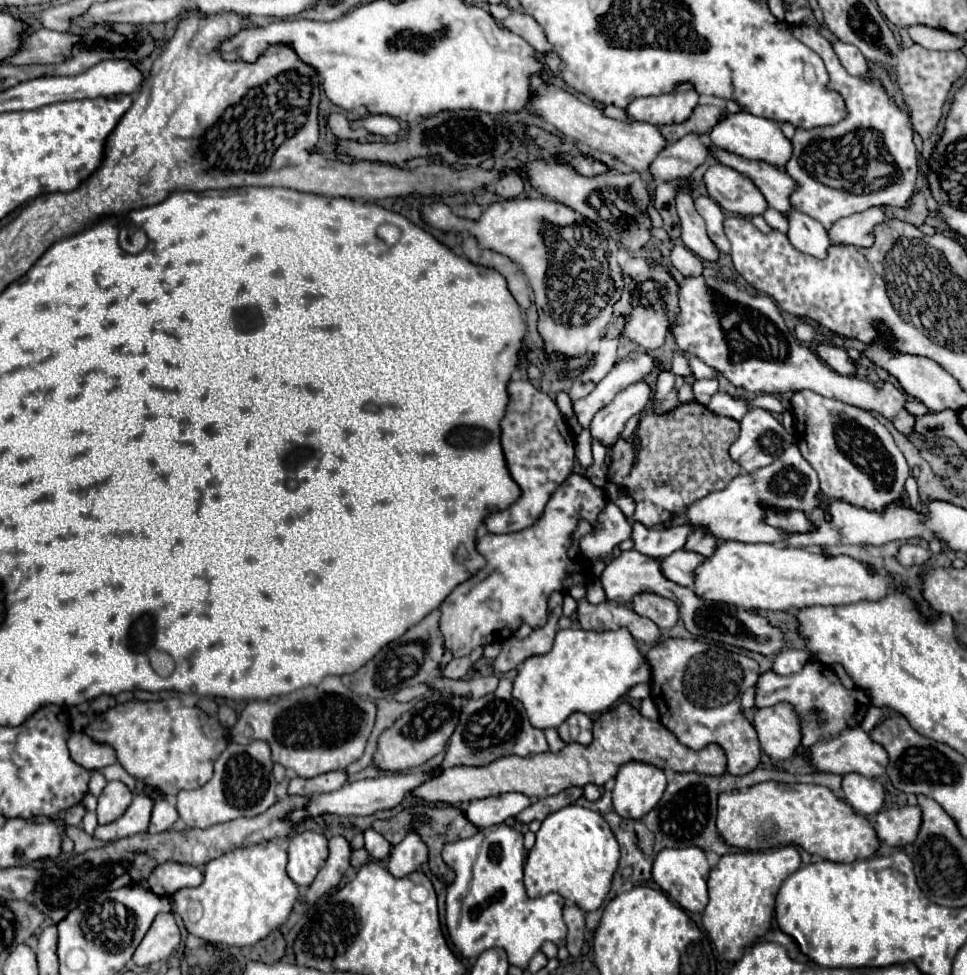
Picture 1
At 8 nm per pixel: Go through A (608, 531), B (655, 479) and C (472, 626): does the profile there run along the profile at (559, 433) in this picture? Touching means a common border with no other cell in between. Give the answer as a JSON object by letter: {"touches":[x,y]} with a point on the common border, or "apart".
{"A":"apart","B":"apart","C":{"touches":[537,520]}}

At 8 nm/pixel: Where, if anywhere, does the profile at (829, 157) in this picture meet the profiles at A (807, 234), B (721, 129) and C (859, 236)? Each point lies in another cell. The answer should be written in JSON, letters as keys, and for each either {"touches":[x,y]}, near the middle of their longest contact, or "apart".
{"A":{"touches":[812,218]},"B":{"touches":[791,154]},"C":{"touches":[856,212]}}

